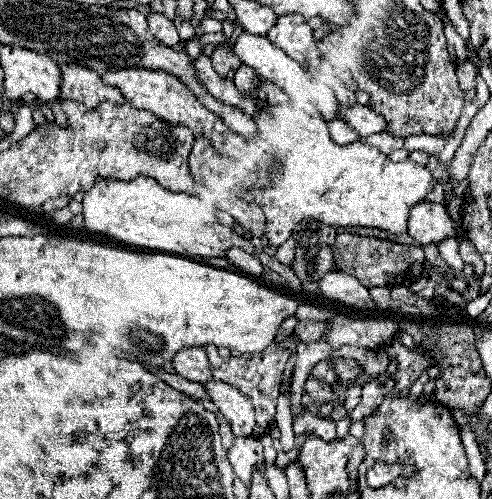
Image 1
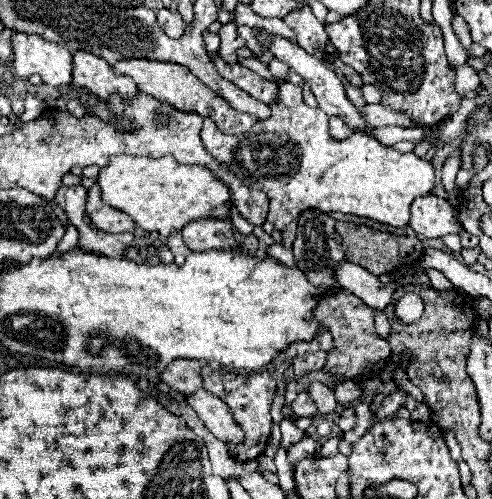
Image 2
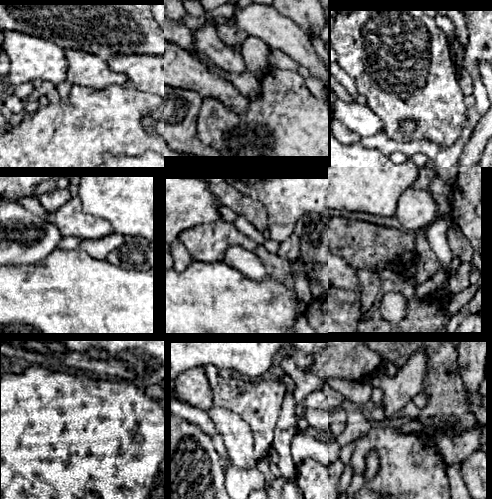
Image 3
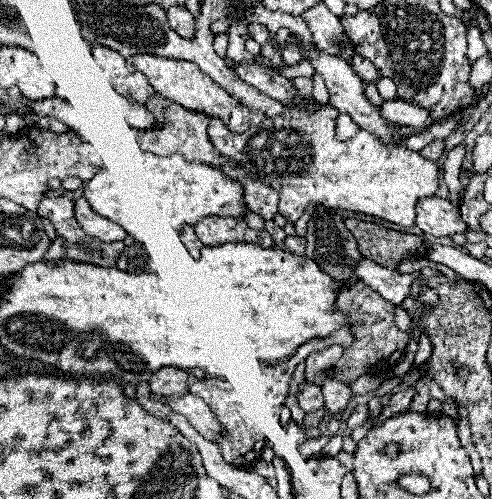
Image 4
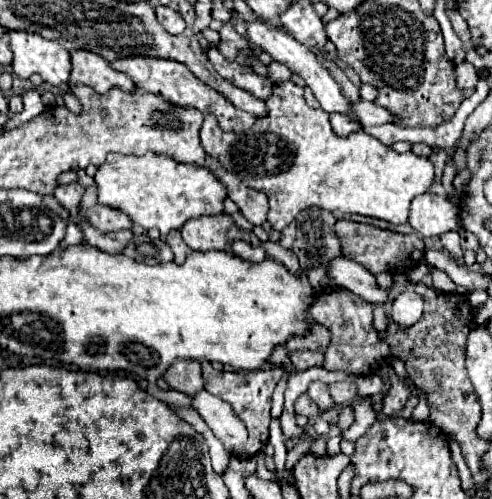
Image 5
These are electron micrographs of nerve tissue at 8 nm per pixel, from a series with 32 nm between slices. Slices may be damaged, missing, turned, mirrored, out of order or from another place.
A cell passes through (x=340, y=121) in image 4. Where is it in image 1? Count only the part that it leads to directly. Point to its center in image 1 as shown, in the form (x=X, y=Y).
(x=342, y=134)

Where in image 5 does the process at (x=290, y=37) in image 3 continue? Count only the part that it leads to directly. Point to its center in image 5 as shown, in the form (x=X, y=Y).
(x=280, y=45)

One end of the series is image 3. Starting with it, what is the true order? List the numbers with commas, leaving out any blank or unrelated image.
3, 1, 5, 2, 4

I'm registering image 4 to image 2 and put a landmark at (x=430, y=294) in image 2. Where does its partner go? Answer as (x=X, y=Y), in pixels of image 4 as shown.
(x=445, y=286)

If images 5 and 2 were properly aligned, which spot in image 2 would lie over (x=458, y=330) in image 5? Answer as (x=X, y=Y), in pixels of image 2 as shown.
(x=458, y=330)

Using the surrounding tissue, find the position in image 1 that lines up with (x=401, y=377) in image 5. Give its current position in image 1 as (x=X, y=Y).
(x=410, y=355)

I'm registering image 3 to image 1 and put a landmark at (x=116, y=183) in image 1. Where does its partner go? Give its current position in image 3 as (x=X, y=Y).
(x=126, y=160)

